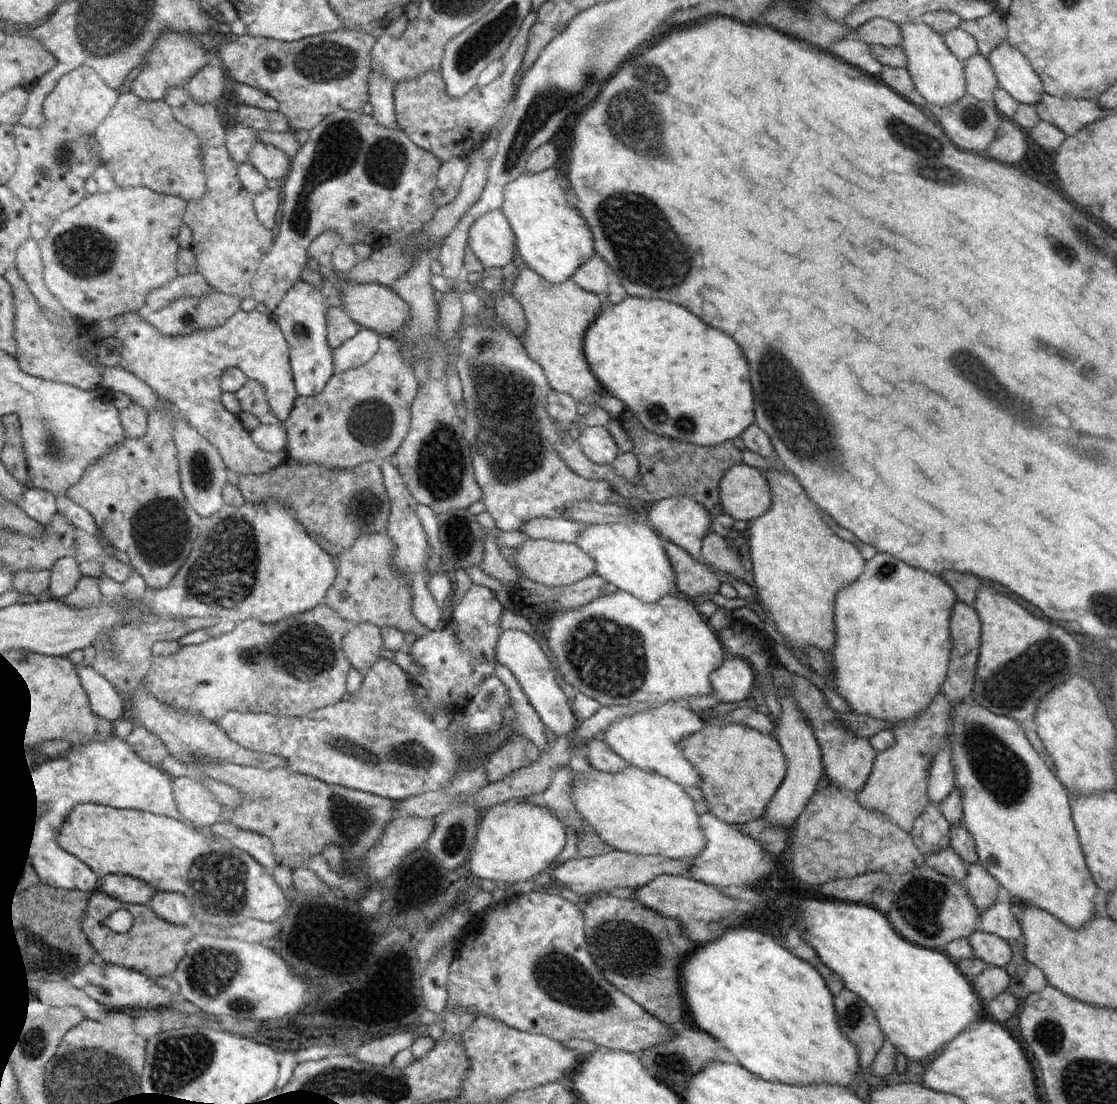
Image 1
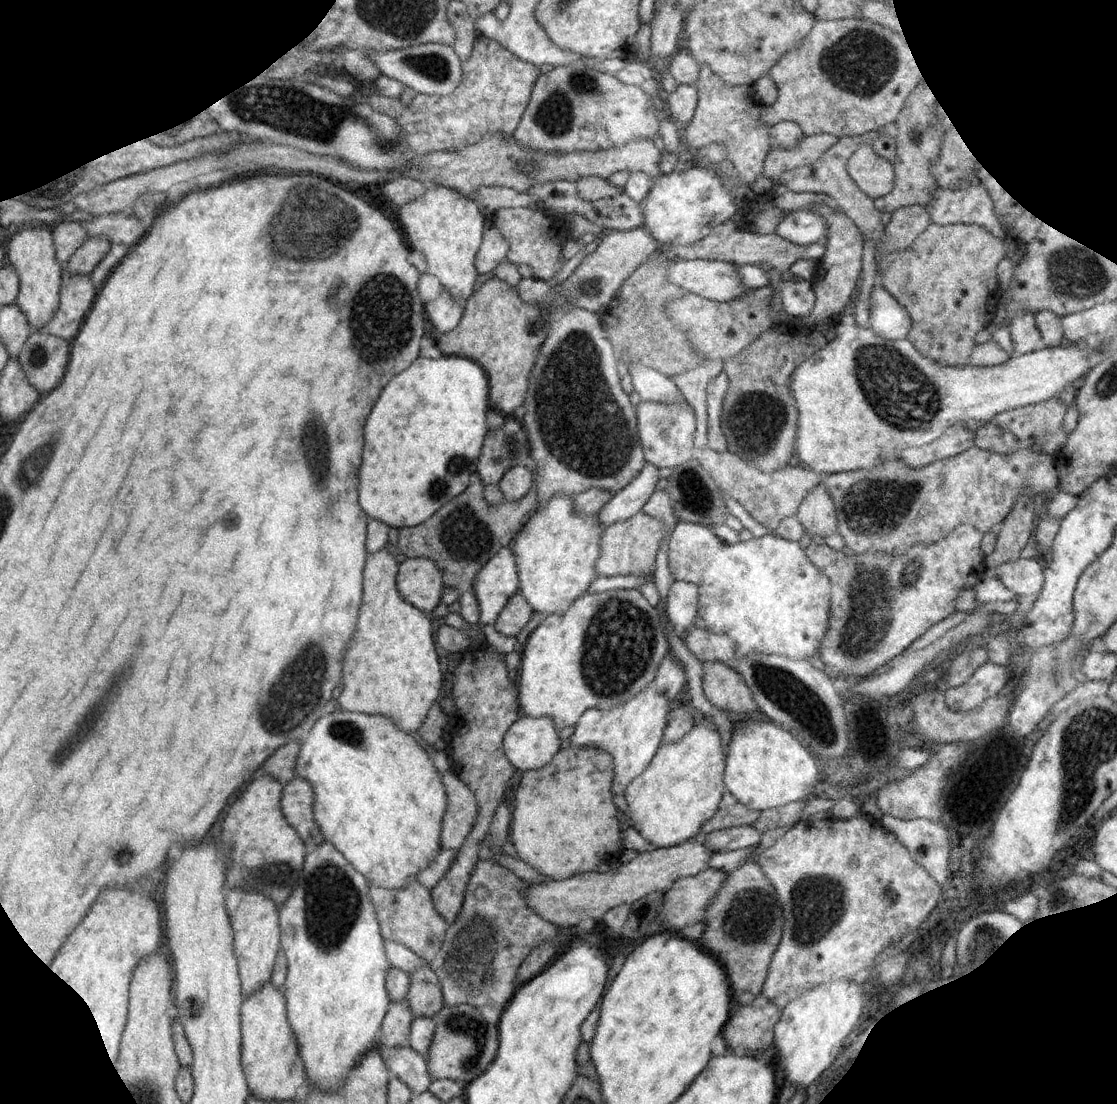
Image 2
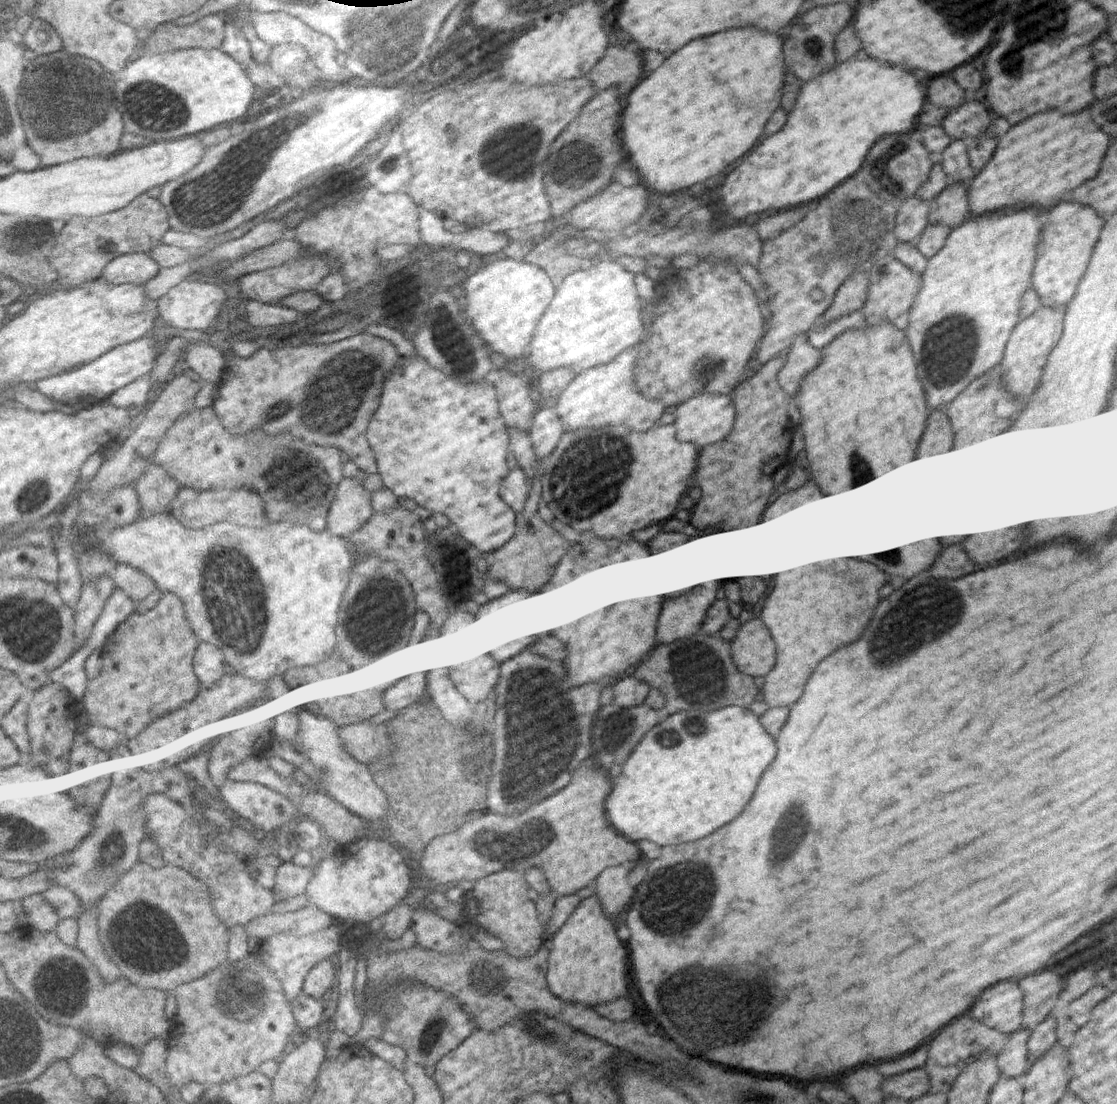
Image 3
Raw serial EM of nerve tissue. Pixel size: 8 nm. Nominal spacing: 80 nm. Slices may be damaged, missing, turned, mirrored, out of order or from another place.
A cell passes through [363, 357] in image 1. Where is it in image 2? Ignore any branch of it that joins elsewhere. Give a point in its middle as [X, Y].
[716, 280]

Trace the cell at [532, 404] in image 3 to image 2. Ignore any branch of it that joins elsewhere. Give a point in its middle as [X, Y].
[723, 686]

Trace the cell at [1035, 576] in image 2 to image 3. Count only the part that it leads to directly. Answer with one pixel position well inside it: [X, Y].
[208, 362]

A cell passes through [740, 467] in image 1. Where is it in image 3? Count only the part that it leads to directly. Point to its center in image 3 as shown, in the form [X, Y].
[753, 647]

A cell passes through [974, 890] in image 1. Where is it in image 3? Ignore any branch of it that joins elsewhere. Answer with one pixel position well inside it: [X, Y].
[954, 160]

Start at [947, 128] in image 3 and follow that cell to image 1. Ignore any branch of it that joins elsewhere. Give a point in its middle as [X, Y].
[994, 951]

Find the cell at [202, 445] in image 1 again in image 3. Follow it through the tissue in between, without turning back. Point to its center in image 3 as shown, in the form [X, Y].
[209, 662]

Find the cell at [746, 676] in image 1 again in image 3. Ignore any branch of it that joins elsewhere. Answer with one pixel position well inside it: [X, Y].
[707, 420]

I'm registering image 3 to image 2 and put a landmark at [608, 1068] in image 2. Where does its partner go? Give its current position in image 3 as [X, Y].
[778, 81]

